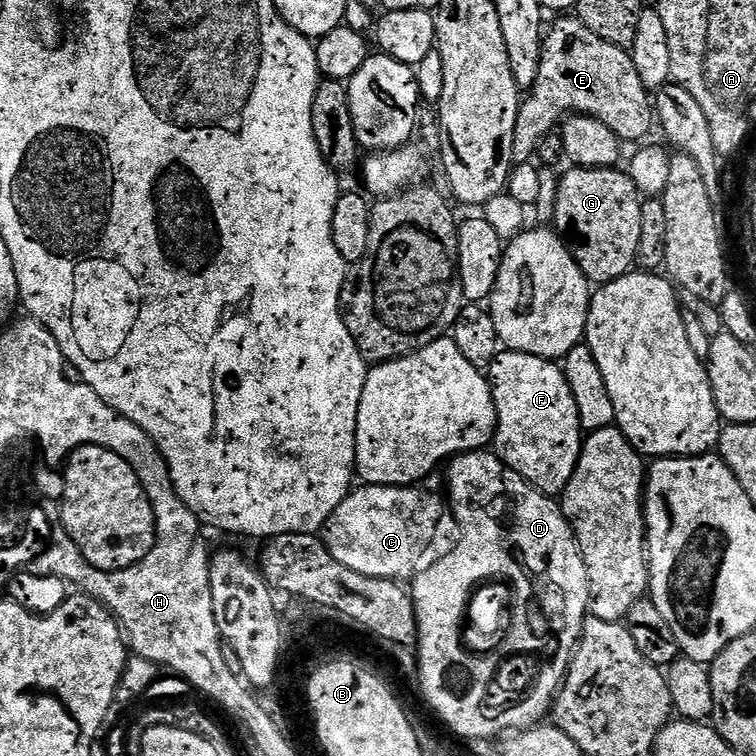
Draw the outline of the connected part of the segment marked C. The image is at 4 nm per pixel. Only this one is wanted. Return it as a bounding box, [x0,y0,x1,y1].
[323,484,460,582]

